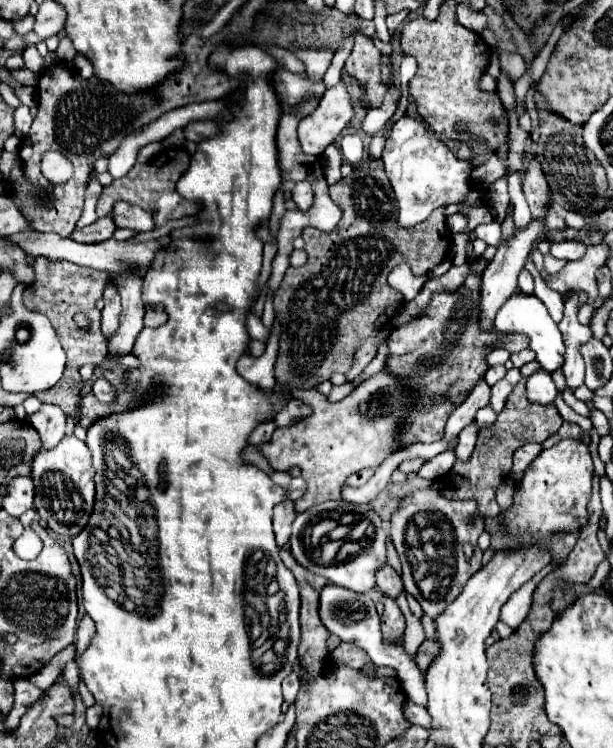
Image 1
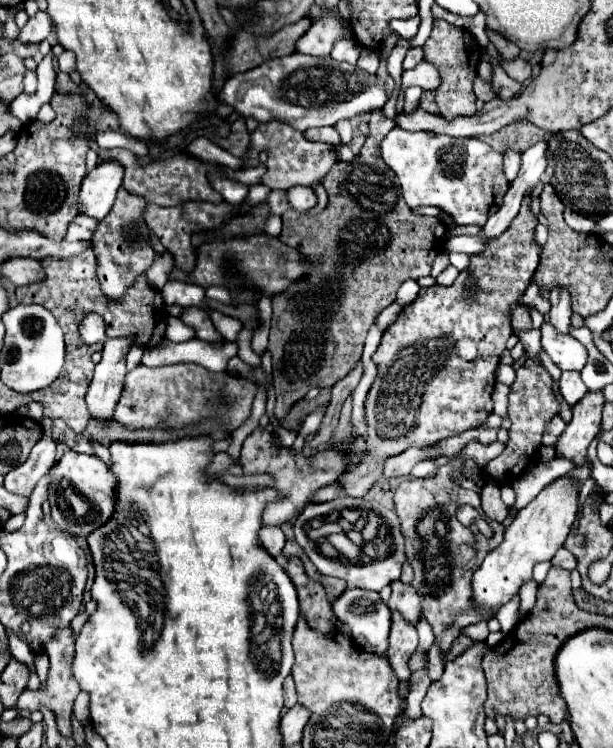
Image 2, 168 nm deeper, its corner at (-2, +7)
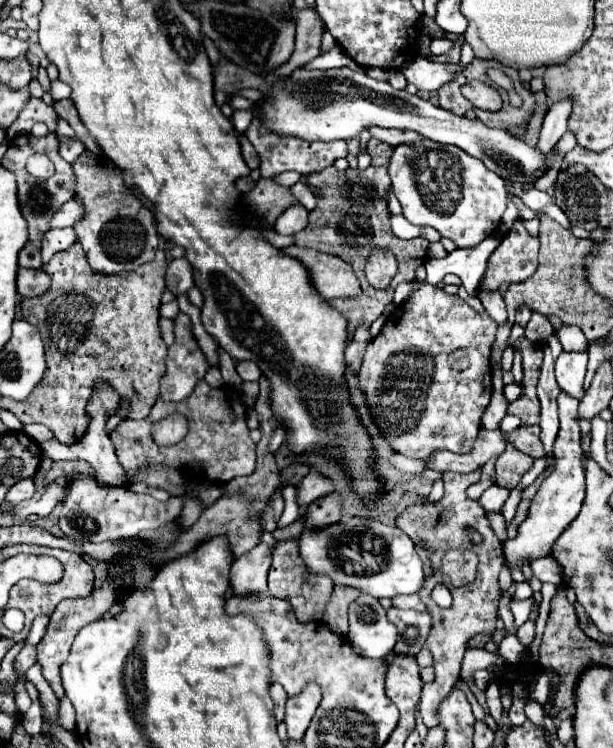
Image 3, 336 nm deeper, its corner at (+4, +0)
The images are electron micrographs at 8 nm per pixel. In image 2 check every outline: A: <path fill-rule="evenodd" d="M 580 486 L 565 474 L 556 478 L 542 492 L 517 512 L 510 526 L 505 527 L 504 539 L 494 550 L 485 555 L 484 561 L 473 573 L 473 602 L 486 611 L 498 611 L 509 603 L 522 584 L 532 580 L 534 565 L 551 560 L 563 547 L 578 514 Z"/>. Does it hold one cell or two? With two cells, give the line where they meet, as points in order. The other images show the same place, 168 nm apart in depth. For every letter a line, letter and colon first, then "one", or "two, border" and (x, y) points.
A: one

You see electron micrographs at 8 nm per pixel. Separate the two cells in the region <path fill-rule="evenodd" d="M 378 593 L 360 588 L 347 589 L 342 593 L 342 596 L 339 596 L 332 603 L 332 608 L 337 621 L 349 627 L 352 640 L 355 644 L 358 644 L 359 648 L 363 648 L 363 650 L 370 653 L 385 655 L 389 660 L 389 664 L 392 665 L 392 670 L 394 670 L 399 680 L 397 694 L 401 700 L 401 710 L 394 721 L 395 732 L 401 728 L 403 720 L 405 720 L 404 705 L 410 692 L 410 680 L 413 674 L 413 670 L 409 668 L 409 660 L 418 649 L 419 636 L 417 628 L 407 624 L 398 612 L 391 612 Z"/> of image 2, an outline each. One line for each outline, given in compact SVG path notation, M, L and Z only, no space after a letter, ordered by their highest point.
M360 588L347 589L332 603L332 608L337 621L349 627L352 640L359 648L370 653L385 655L388 651L392 614L378 593Z
M391 612L392 622L389 635L388 651L385 657L392 665L395 675L399 680L398 696L401 700L401 710L397 719L394 721L394 732L401 728L403 720L405 720L404 705L410 692L410 680L413 670L409 668L410 657L415 654L419 645L419 636L417 628L411 627L402 619L402 615L398 612Z

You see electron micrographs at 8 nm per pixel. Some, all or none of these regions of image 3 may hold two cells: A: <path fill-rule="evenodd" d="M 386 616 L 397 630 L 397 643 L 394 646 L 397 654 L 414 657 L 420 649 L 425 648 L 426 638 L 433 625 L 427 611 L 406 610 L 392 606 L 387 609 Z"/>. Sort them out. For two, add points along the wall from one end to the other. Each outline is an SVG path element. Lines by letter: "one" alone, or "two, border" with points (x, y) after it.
A: one

